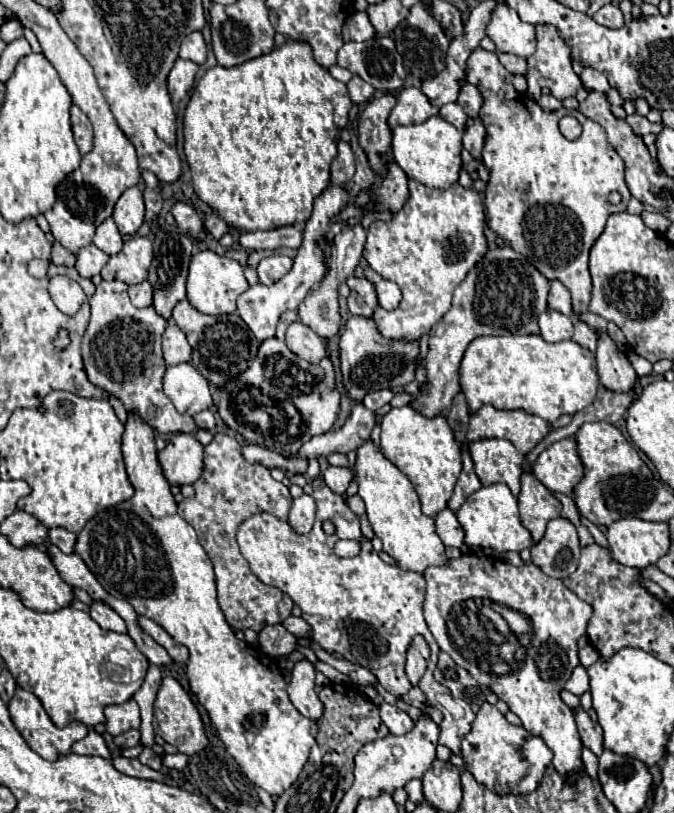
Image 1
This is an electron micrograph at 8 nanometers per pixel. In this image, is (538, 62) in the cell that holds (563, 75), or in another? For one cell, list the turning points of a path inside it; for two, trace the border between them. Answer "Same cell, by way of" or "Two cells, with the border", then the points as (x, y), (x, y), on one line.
Same cell, by way of (561, 74)

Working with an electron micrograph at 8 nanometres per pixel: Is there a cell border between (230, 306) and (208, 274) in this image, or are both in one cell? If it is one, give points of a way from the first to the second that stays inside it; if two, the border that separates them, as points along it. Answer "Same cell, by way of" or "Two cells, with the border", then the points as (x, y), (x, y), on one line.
Same cell, by way of (220, 290)

